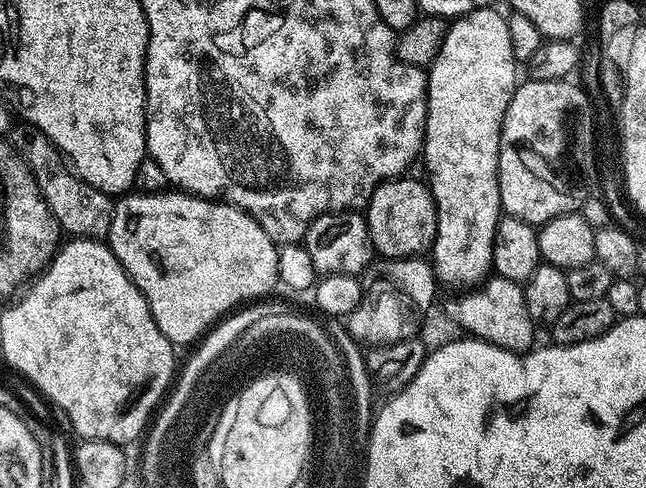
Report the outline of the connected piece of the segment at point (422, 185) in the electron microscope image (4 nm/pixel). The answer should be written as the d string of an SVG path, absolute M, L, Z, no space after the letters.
M405 174L378 185L366 202L368 233L372 247L383 259L404 260L407 256L423 257L429 251L438 230L438 210L432 189L423 179L411 180Z

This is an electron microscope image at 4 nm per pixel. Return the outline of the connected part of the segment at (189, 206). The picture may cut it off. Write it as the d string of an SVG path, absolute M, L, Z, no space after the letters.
M165 190L163 192L142 192L133 191L131 194L124 194L115 201L112 209L112 221L110 230L106 237L106 243L118 258L120 265L126 270L126 274L134 281L136 288L146 298L150 306L150 314L162 330L162 334L173 346L188 344L191 340L199 341L219 321L227 317L233 310L239 309L245 302L256 302L264 296L272 287L277 287L280 275L278 274L278 246L262 230L262 226L254 219L249 212L236 208L233 204L226 204L218 200L205 200L202 196L193 196L190 192L179 190Z

